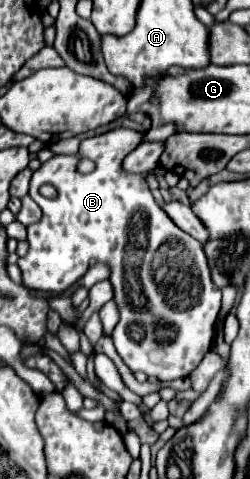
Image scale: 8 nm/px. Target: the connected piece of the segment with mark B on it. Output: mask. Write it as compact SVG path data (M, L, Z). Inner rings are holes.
M116 127L116 129L110 129L102 135L96 135L96 137L88 137L80 143L80 149L76 155L54 155L52 159L48 159L46 163L40 165L38 171L34 171L32 175L32 181L30 181L30 197L40 205L42 209L42 219L40 223L36 225L30 225L28 227L28 243L30 243L30 251L26 257L18 259L20 263L20 269L24 273L24 285L28 285L30 289L44 289L44 291L64 291L68 289L70 283L78 281L84 273L86 273L86 267L90 261L96 261L96 263L104 263L110 267L110 281L112 281L112 287L114 287L114 301L118 305L118 313L120 313L120 321L118 325L114 327L112 331L112 339L114 339L114 347L118 351L118 355L124 359L124 363L130 367L130 371L142 371L146 373L148 377L158 377L160 381L170 381L170 379L178 379L178 377L188 377L196 367L198 363L204 359L204 355L212 349L212 341L214 341L214 323L218 319L218 313L220 313L220 303L222 303L222 295L220 295L220 289L216 289L212 285L212 279L210 279L210 273L208 273L208 265L204 261L204 251L202 251L202 243L196 241L194 237L190 237L188 233L184 233L182 229L178 229L172 219L160 209L160 205L154 201L146 181L144 181L144 175L128 175L120 169L120 163L122 159L126 157L128 151L136 149L140 143L140 133L138 131L132 131L132 129L124 129L124 127ZM80 159L90 159L96 163L96 169L88 175L82 175L78 173L78 161ZM44 183L50 183L58 189L58 197L56 199L46 199L40 195L40 187Z

